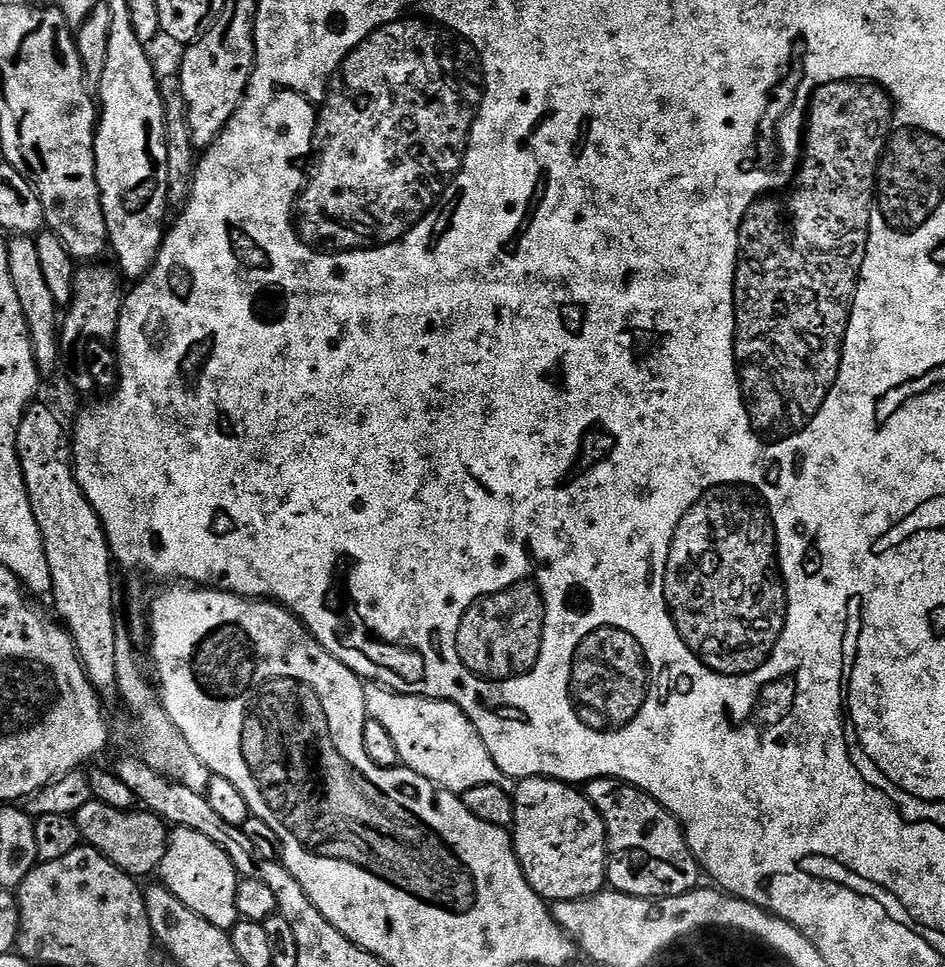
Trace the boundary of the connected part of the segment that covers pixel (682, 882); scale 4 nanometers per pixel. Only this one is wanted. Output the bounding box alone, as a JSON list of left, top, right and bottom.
[586,778,701,898]

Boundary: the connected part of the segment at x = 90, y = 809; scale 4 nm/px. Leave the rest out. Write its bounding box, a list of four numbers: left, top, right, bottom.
[74,799,169,878]

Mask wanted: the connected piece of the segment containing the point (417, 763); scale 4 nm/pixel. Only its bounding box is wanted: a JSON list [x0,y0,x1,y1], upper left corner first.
[364,682,517,794]

